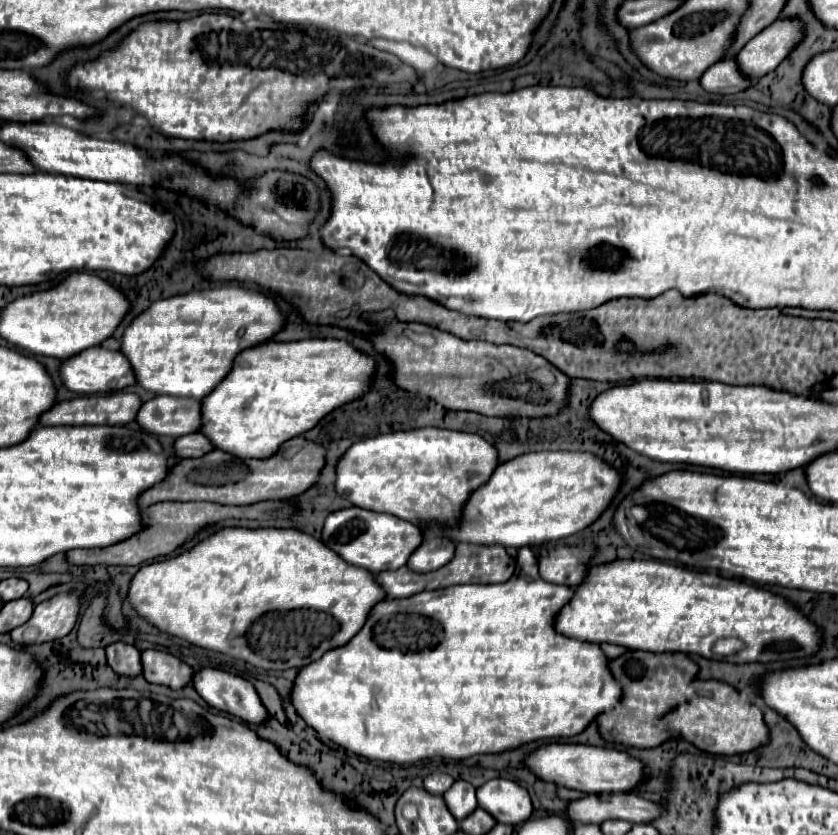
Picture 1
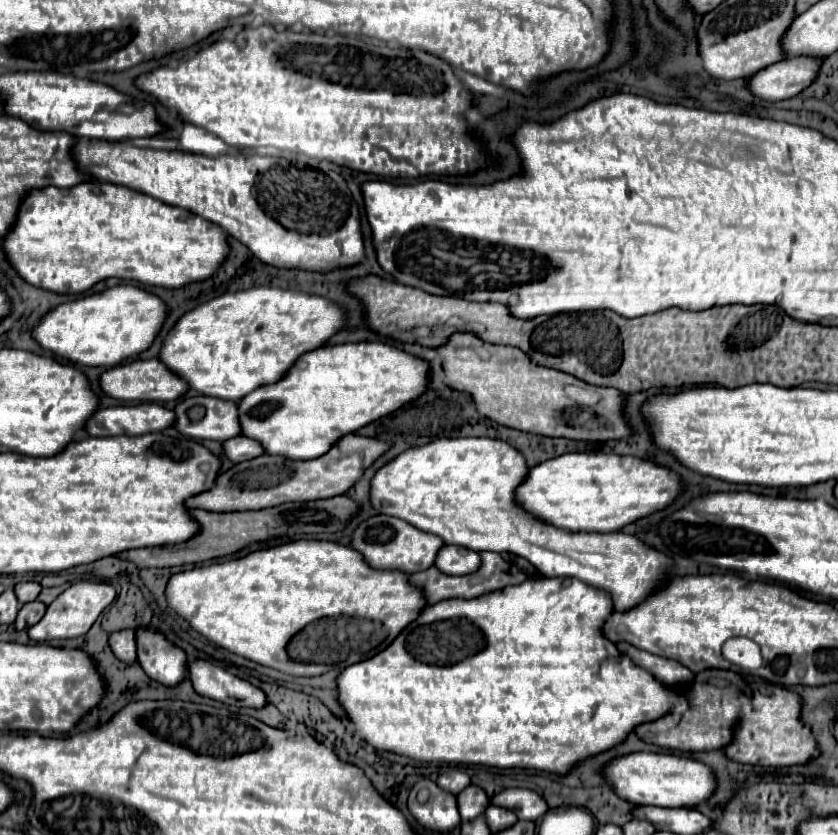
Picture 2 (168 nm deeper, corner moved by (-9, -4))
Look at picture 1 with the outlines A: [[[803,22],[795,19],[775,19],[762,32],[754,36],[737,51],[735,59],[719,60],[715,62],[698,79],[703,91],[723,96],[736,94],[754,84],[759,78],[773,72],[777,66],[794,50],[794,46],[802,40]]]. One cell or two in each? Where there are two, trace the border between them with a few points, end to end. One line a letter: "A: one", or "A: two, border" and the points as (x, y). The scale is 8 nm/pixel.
A: two, border (735, 59), (738, 69), (753, 83)

